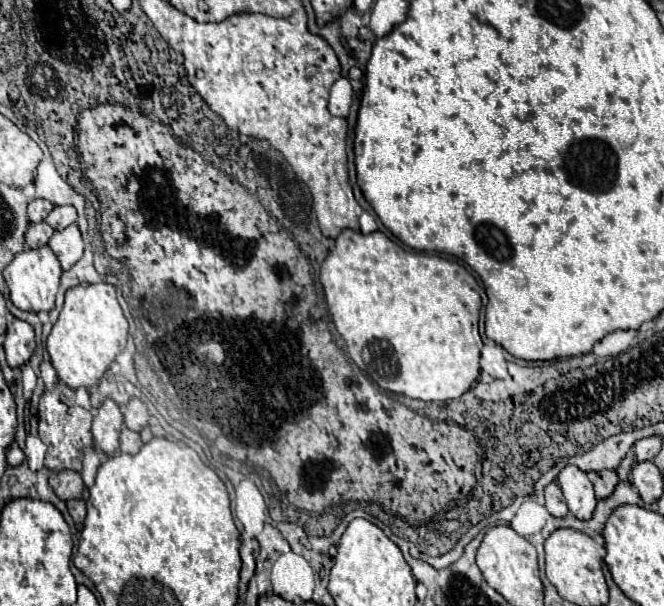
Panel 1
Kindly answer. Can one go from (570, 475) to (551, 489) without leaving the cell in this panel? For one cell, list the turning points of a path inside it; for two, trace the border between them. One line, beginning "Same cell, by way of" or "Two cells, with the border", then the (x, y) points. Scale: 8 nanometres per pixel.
Two cells, with the border (556, 482), (557, 485), (559, 485), (559, 487), (561, 488), (561, 491), (563, 492), (563, 497), (565, 498), (570, 514)

